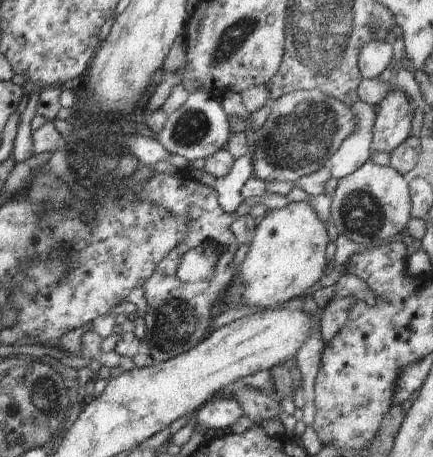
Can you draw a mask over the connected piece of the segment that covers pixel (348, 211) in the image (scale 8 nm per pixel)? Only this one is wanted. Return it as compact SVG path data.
M367 160L357 171L339 178L330 206L330 219L337 227L339 234L345 235L359 245L367 245L371 240L400 238L401 231L405 231L407 223L412 218L410 191L405 176L391 166L380 166Z

